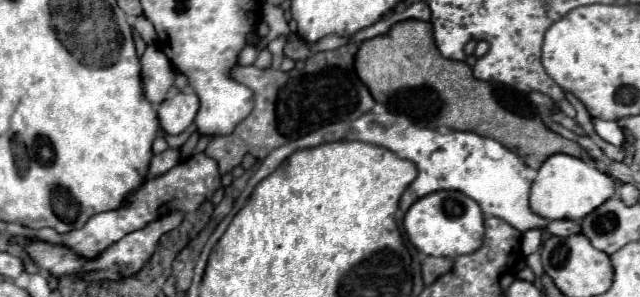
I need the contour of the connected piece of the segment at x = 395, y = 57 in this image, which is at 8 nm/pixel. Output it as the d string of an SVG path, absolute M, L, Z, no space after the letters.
M416 19L397 22L386 35L368 39L360 45L354 67L378 103L384 103L396 115L412 117L418 125L426 125L430 129L448 127L454 131L472 131L482 137L492 137L502 141L506 149L516 153L532 169L538 169L554 153L592 161L576 141L568 141L550 131L540 117L520 117L502 109L494 99L490 85L478 81L464 61L444 59L434 45L432 23Z

